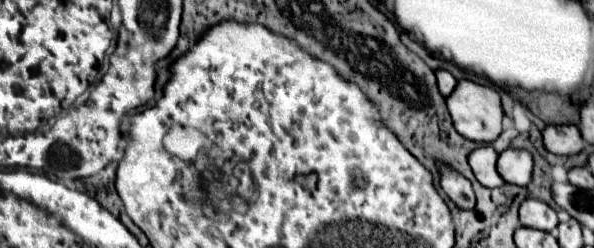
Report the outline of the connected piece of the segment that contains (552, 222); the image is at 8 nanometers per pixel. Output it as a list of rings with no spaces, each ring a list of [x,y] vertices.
[[[537,198],[523,200],[523,204],[519,208],[519,220],[527,228],[537,228],[537,230],[545,230],[545,232],[555,230],[559,224],[555,210]]]

